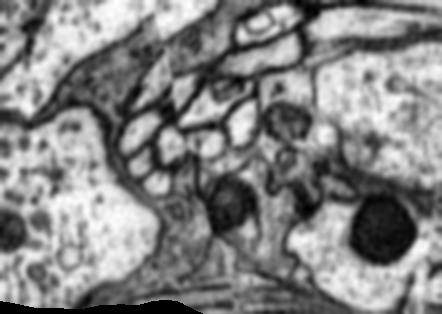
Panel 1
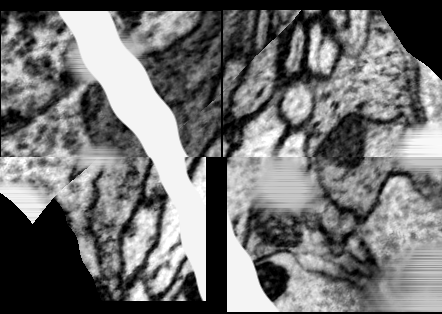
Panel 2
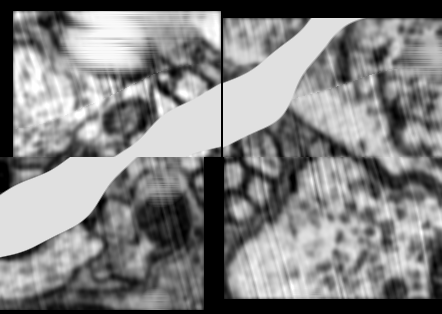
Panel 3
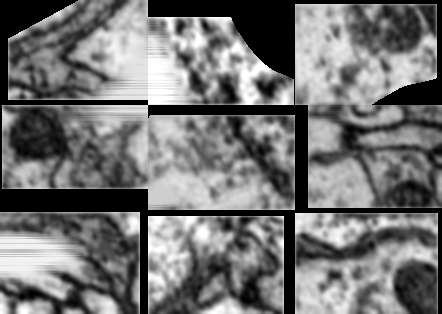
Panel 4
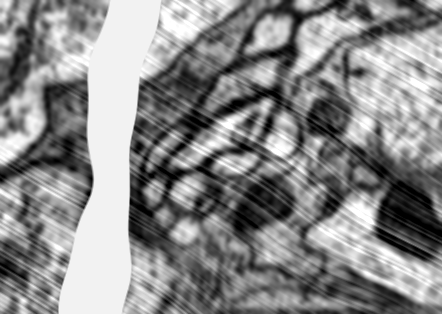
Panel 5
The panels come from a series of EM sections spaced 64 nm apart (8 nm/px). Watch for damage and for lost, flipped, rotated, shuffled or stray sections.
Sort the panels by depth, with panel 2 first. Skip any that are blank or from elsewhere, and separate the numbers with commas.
2, 5, 4, 1, 3

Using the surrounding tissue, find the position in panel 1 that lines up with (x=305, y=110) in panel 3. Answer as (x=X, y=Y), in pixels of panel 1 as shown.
(x=129, y=23)

